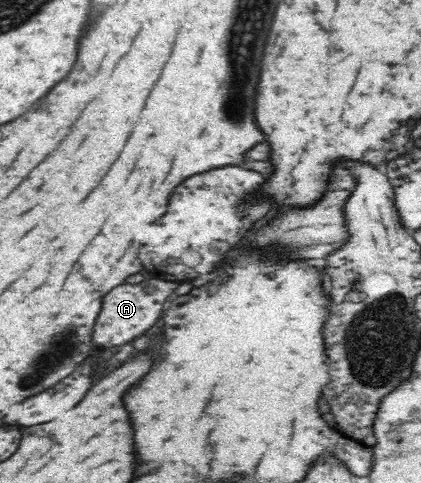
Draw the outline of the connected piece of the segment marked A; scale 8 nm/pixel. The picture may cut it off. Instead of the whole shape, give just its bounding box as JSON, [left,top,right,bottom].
[94,278,178,350]

